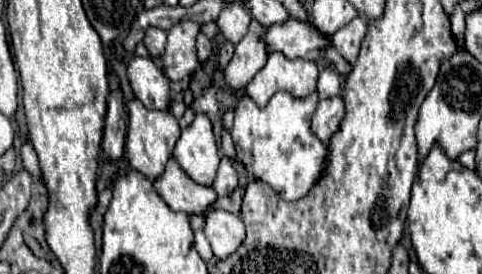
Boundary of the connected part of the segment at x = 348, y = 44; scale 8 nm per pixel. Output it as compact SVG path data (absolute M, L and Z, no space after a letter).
M354 18L354 22L342 26L340 30L336 30L330 40L332 44L336 46L336 50L342 54L342 58L348 62L348 64L354 64L356 58L358 58L358 52L360 52L360 42L366 34L366 20L364 18Z

